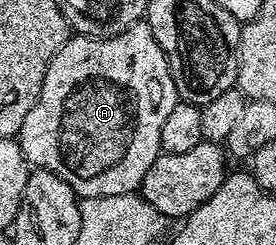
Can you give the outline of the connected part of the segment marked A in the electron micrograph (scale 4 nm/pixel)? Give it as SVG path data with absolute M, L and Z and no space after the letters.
M142 21L131 25L123 33L112 35L109 39L94 39L91 35L77 35L67 40L50 61L47 73L43 77L39 97L35 101L31 113L27 113L27 121L23 121L21 126L19 142L25 154L25 160L29 164L34 168L50 171L59 177L63 177L63 181L67 181L67 185L71 185L71 189L76 191L78 196L91 198L107 197L111 194L134 194L140 188L147 169L151 169L151 165L156 161L157 156L162 154L159 133L163 133L163 121L167 121L171 109L175 109L178 101L169 62L159 45L159 41L155 41L148 22Z

